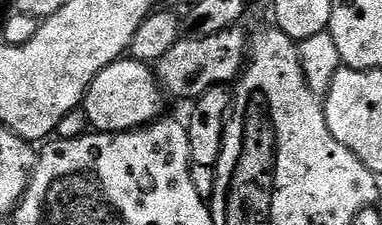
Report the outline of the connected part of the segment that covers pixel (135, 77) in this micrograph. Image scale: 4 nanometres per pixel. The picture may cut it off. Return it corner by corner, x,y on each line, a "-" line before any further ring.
122,57
93,78
89,92
85,95
83,110
94,132
136,131
162,114
161,99
163,92
154,68
148,63
140,63
138,59

